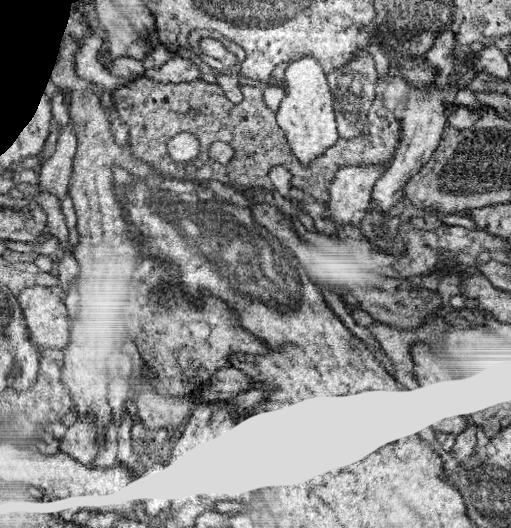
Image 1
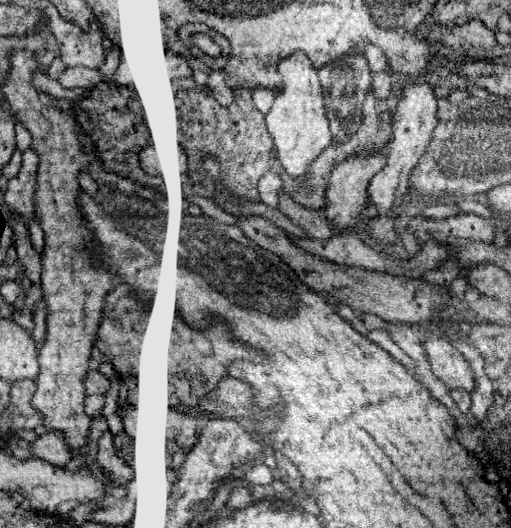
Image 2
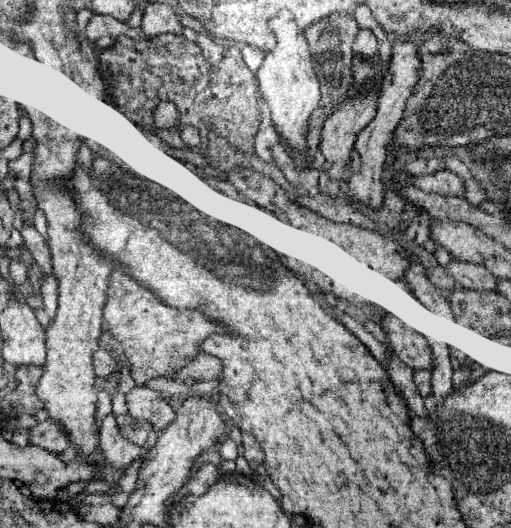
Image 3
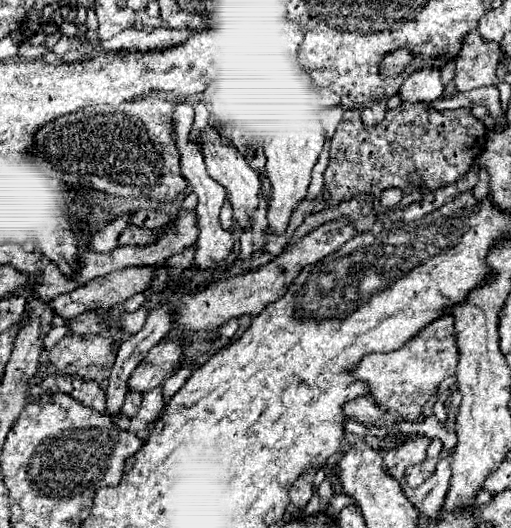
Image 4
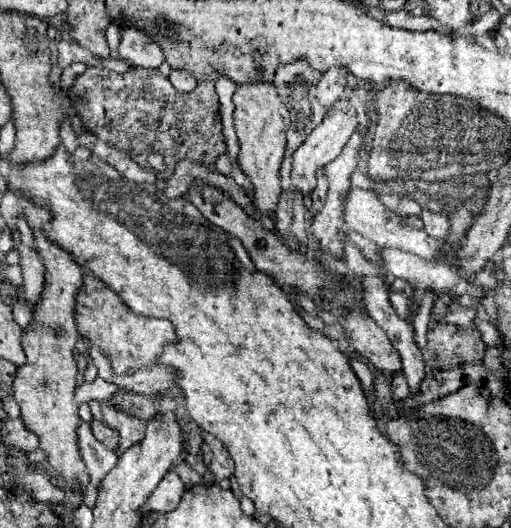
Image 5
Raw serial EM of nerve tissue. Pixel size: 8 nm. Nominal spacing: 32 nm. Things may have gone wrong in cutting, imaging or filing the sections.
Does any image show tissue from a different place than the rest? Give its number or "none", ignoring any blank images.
none

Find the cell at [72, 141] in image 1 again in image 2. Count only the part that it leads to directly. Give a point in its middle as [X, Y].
[21, 192]

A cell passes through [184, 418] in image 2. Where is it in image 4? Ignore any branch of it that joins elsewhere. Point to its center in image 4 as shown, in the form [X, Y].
[413, 450]

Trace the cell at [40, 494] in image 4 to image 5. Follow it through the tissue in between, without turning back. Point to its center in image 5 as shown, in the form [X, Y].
[467, 447]

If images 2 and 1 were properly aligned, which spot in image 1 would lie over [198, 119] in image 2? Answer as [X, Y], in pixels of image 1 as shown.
[209, 115]

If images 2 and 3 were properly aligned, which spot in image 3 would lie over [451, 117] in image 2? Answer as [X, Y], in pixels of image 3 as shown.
[436, 70]

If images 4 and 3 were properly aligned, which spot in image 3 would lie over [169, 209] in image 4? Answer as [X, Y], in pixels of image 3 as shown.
[412, 154]

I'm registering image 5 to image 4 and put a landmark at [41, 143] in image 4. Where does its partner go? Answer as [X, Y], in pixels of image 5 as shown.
[510, 137]

